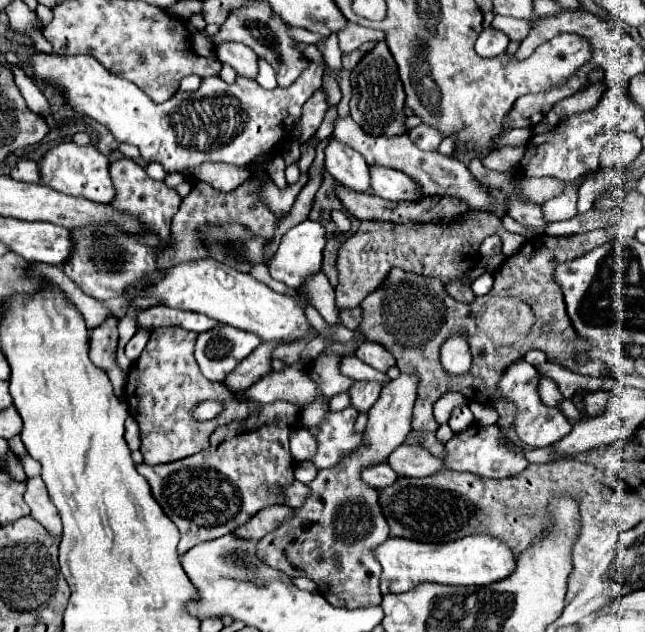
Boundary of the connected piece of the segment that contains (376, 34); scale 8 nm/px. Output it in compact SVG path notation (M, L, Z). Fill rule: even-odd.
M348 24L340 34L338 34L338 44L342 52L354 52L358 46L362 46L364 42L380 42L384 40L386 34L382 34L380 30L372 30L372 28L362 28L358 24Z

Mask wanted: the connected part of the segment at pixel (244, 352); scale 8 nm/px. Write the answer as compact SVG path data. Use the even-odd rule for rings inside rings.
M218 326L208 334L198 334L196 362L208 380L224 382L224 378L238 366L238 362L250 356L258 348L254 334L242 334L234 326Z

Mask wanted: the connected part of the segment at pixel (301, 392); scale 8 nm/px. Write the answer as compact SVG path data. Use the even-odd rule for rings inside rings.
M302 362L284 366L280 372L270 372L252 384L246 392L246 398L258 404L270 404L284 400L296 404L300 410L318 400L318 388L302 370Z

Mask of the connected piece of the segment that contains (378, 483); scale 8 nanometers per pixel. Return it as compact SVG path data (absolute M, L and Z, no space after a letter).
M386 462L380 464L380 466L374 466L374 468L364 470L362 476L364 476L366 482L370 482L372 486L376 486L380 490L386 488L386 486L390 486L390 484L394 484L398 480L398 474Z

